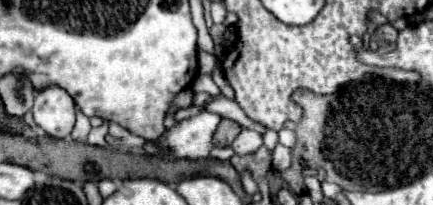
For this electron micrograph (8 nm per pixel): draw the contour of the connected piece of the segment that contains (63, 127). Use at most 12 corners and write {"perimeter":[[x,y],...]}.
{"perimeter":[[60,87],[34,99],[32,115],[50,137],[68,137],[76,107]]}

